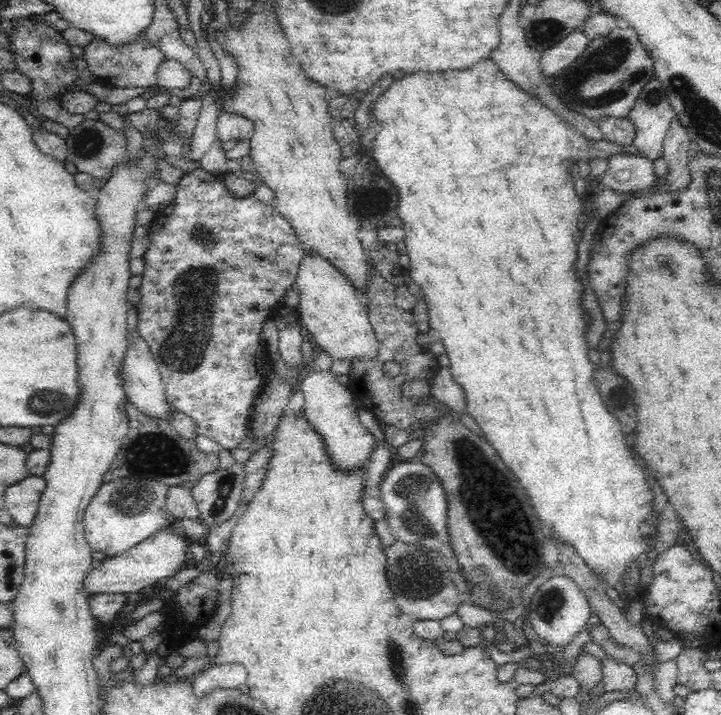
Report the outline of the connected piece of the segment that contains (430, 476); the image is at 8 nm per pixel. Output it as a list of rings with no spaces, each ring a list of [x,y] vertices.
[[[420,461],[396,462],[385,471],[383,480],[378,484],[376,494],[386,507],[384,519],[397,540],[408,544],[419,543],[430,551],[439,551],[450,566],[451,580],[458,588],[460,596],[463,596],[469,603],[475,604],[472,601],[472,594],[477,586],[474,586],[473,582],[465,577],[464,570],[461,569],[453,555],[448,524],[446,524],[448,518],[446,495],[442,489],[441,480],[437,478],[433,469]]]

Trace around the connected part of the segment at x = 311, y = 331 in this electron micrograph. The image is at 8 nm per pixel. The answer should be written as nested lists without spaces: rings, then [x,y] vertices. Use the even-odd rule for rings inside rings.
[[[320,255],[303,256],[295,283],[300,288],[299,318],[317,352],[326,352],[332,357],[332,362],[351,362],[358,358],[373,358],[378,354],[378,339],[370,324],[367,306],[360,301],[353,283],[329,260]]]

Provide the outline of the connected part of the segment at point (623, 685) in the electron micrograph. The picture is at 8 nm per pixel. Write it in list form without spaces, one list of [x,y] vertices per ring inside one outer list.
[[[604,657],[601,665],[603,672],[602,691],[636,693],[638,675],[633,667],[610,659],[610,657]]]

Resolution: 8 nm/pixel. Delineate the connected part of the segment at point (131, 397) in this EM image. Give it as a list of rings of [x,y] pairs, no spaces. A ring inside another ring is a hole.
[[[138,332],[130,333],[128,336],[127,355],[123,358],[120,366],[120,375],[125,386],[125,395],[128,402],[132,403],[142,414],[150,418],[158,418],[160,421],[169,422],[173,415],[173,405],[167,401],[165,395],[165,384],[163,383],[158,364],[151,355],[151,350],[146,341]]]

